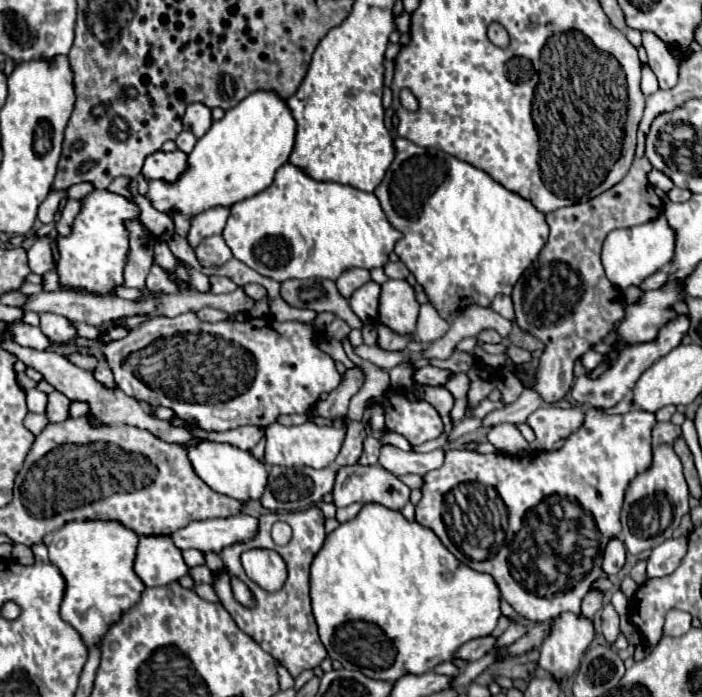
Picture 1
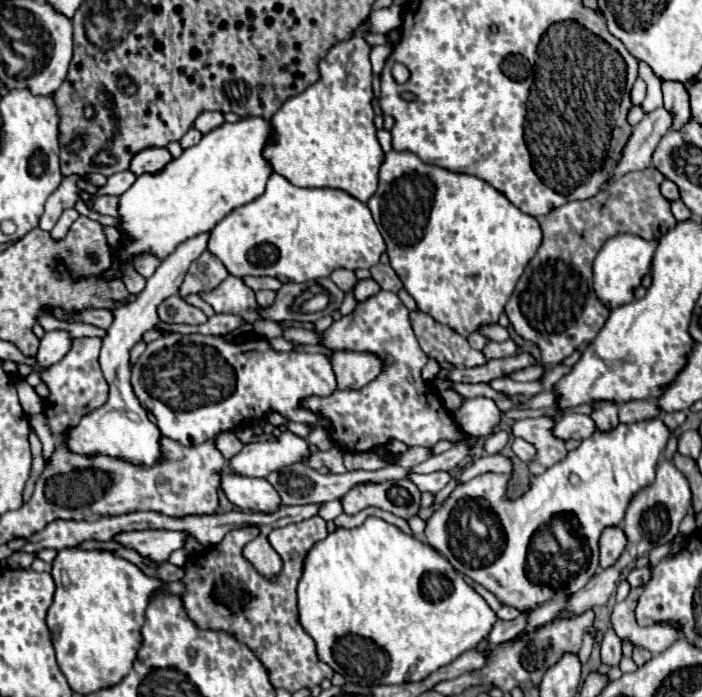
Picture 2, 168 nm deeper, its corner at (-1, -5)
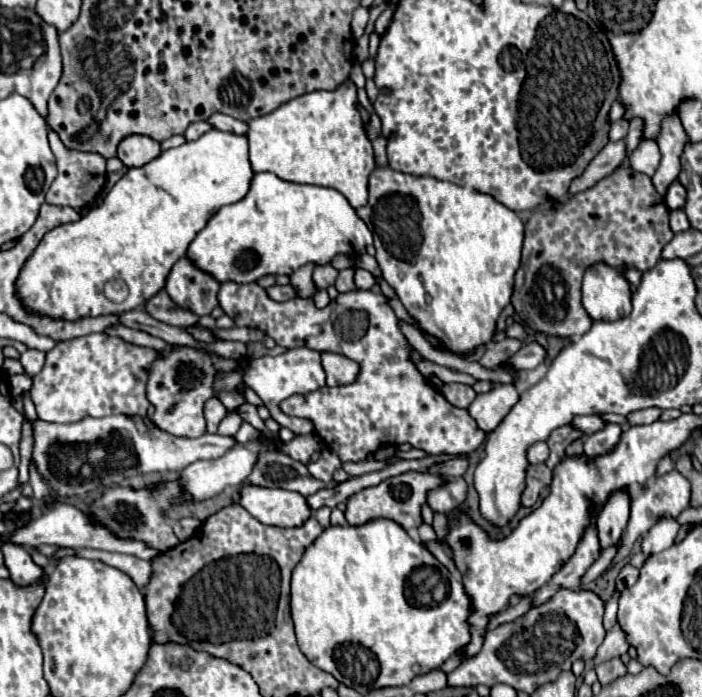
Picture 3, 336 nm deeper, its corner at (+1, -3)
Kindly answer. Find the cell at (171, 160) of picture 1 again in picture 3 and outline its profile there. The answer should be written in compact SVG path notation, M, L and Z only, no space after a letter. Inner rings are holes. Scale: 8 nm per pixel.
M128 135L128 137L124 137L124 141L120 141L116 157L126 167L142 167L144 163L152 161L160 153L162 151L160 151L158 141L154 141L146 135Z

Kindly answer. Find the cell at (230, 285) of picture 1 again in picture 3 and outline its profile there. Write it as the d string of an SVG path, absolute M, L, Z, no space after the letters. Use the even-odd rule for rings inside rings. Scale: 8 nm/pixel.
M222 283L220 293L218 293L220 307L228 317L236 321L238 327L254 327L270 335L276 345L286 347L286 349L296 349L296 347L308 347L318 353L332 351L346 355L348 359L356 361L360 365L360 373L356 381L348 385L338 385L338 387L322 387L306 395L292 395L280 403L280 409L286 415L292 417L304 417L312 421L316 435L322 439L322 443L334 451L342 461L362 461L376 449L388 445L402 445L410 443L416 449L422 449L430 455L440 455L440 453L452 453L452 455L472 455L486 439L486 433L476 425L476 421L470 417L466 409L454 407L448 403L448 399L434 391L422 373L414 367L410 361L410 345L406 337L398 329L398 317L394 315L392 307L388 305L386 297L382 293L372 293L372 291L348 291L348 293L338 293L336 299L332 299L324 309L314 305L314 299L304 301L304 297L294 297L288 301L272 301L258 283L248 283L248 285L238 285L238 283Z

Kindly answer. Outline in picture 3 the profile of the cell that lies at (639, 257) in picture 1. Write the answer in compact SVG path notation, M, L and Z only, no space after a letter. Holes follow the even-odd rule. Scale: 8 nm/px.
M604 263L586 269L582 281L582 305L594 321L616 321L626 317L630 305L630 283Z

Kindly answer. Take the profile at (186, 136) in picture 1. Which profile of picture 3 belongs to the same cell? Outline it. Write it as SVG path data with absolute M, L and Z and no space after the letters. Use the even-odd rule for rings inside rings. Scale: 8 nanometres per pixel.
M196 121L196 123L192 123L192 125L186 129L184 137L186 137L186 141L194 141L194 139L198 139L200 135L204 135L204 133L210 131L210 129L212 129L212 125L208 125L208 121Z

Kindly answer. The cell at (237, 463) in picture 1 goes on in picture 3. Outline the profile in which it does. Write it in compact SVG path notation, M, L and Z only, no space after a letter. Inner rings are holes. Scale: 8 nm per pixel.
M244 485L240 493L240 505L264 525L300 527L312 515L306 497L300 493L256 485Z

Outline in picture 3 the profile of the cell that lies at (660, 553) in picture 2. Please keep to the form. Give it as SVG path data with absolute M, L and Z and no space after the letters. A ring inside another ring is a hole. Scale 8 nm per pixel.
M620 625L612 627L608 633L606 633L606 639L602 641L600 649L596 651L594 655L594 665L600 665L604 661L610 661L612 657L620 657L628 651L628 641L626 641L626 635L624 631L620 629Z

